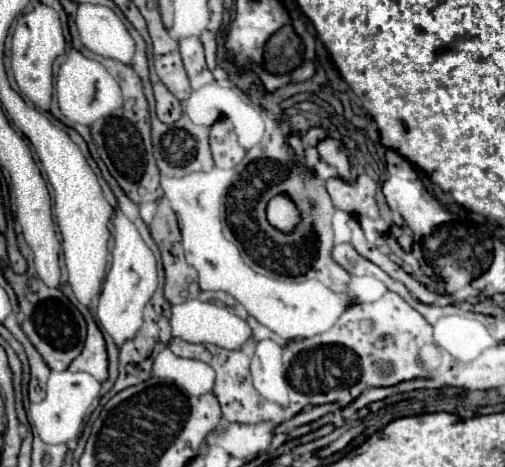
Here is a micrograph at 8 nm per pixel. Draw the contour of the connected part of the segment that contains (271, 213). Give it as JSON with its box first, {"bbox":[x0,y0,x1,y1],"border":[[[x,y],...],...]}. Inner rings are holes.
{"bbox":[266,194,302,234],"border":[[[278,194],[268,202],[266,218],[282,234],[292,234],[294,228],[302,222],[302,212],[298,206],[294,206],[294,200],[288,194]]]}

